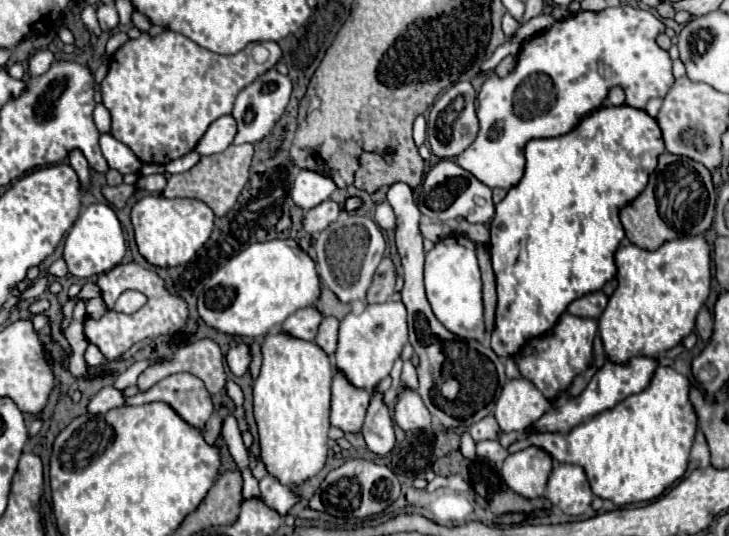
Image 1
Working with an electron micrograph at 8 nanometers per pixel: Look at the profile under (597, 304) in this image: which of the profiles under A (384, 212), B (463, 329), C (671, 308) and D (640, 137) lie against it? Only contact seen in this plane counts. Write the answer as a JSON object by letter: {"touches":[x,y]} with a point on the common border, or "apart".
{"A":"apart","B":"apart","C":{"touches":[604,308]},"D":{"touches":[580,297]}}

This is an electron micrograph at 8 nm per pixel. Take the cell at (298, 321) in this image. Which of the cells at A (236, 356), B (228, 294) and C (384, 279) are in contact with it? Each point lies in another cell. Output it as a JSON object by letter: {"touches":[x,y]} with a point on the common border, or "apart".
{"A":"apart","B":{"touches":[293,313]},"C":"apart"}

